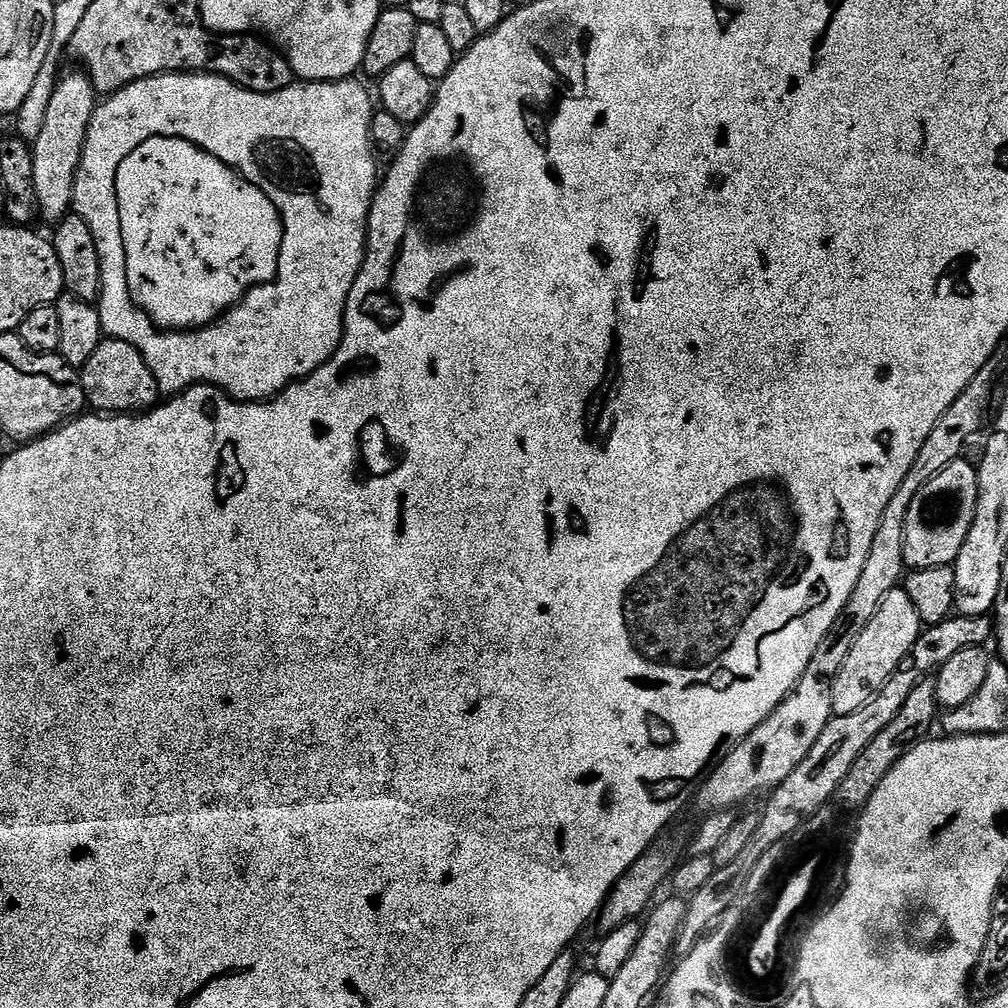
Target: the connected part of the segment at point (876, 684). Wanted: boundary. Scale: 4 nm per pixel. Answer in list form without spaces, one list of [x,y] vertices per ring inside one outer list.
[[[902,586],[890,590],[890,594],[882,598],[878,606],[878,614],[870,618],[870,626],[866,626],[858,642],[854,642],[854,650],[850,650],[850,658],[846,658],[842,670],[832,683],[833,716],[849,716],[871,702],[882,690],[884,683],[895,672],[901,671],[902,665],[911,657],[912,647],[921,631],[918,610],[914,610],[914,602],[910,602],[910,594],[906,594]]]

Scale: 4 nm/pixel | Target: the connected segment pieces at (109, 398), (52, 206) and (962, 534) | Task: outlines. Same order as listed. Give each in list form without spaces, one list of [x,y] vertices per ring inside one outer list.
[[[105,338],[94,350],[90,362],[86,362],[80,372],[80,384],[84,387],[87,399],[90,401],[93,409],[99,410],[104,414],[143,414],[161,403],[162,393],[158,382],[154,378],[154,370],[146,362],[146,358],[135,348],[130,346],[130,342],[122,342]]]
[[[77,70],[60,81],[55,81],[48,94],[48,109],[35,133],[36,144],[31,145],[34,162],[34,204],[48,220],[59,222],[73,211],[74,186],[80,172],[80,160],[84,156],[84,143],[88,137],[88,127],[96,113],[98,93],[92,86],[92,79],[83,71]]]
[[[967,458],[953,460],[938,475],[928,480],[926,496],[936,504],[944,504],[949,520],[939,520],[936,516],[924,512],[921,516],[910,514],[904,519],[904,562],[909,569],[947,568],[955,565],[958,554],[966,542],[966,534],[970,534],[970,526],[974,522],[976,503],[978,502],[977,465]]]

